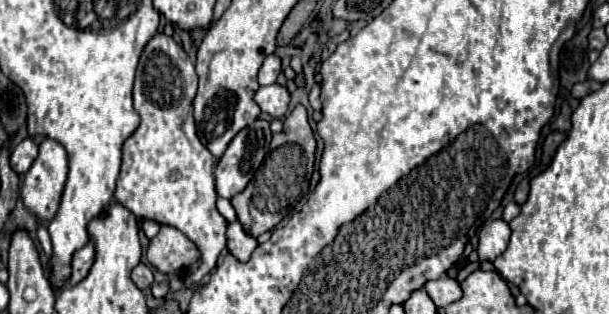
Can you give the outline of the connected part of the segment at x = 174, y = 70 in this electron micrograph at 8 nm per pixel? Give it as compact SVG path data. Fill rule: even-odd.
M156 33L142 51L136 69L134 81L134 109L140 115L140 127L130 135L124 143L122 171L116 187L116 201L132 211L138 219L156 221L160 225L170 225L180 229L202 253L200 267L184 279L186 286L195 285L216 267L216 259L220 251L226 247L226 227L228 221L216 209L216 187L214 187L214 157L200 143L196 133L196 123L192 117L192 101L196 97L198 75L194 71L194 63L186 55L186 51L168 35Z

